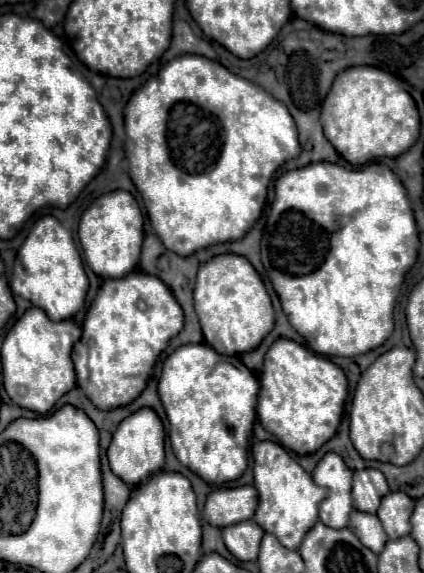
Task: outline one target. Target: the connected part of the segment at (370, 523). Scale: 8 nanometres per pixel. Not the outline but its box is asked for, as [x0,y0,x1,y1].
[349,511,387,553]

